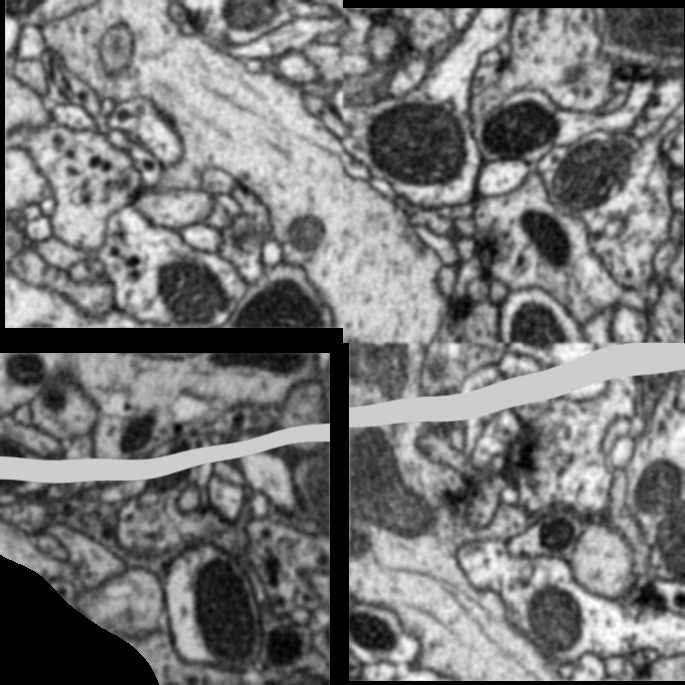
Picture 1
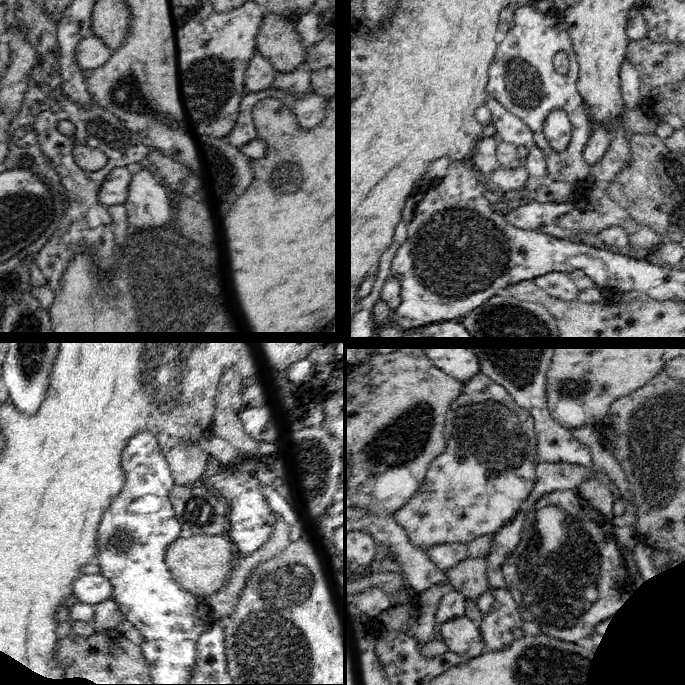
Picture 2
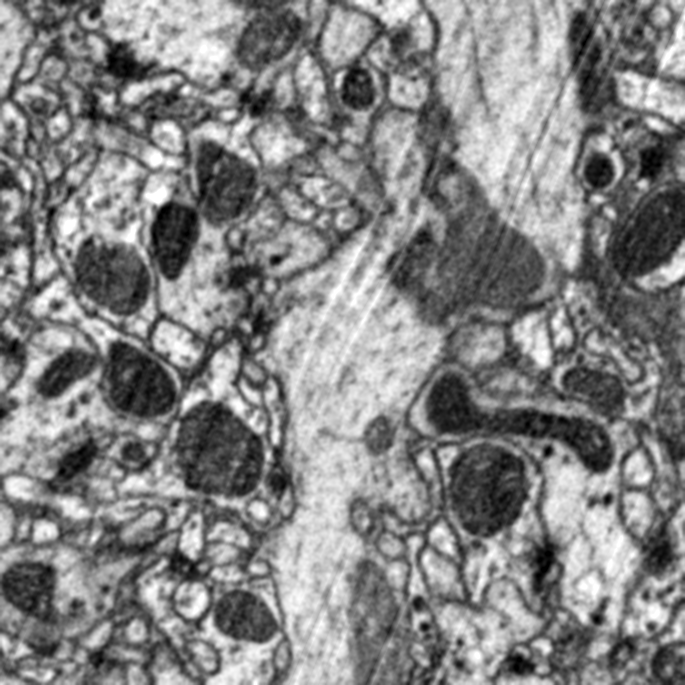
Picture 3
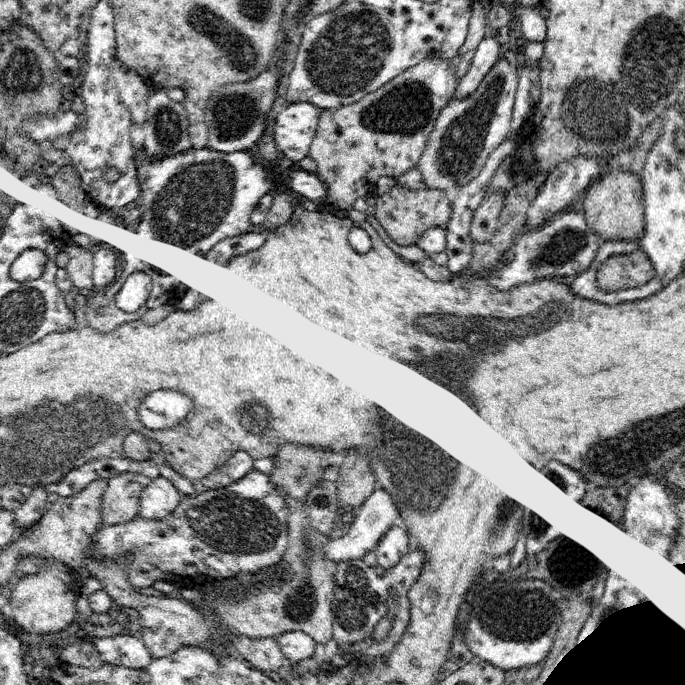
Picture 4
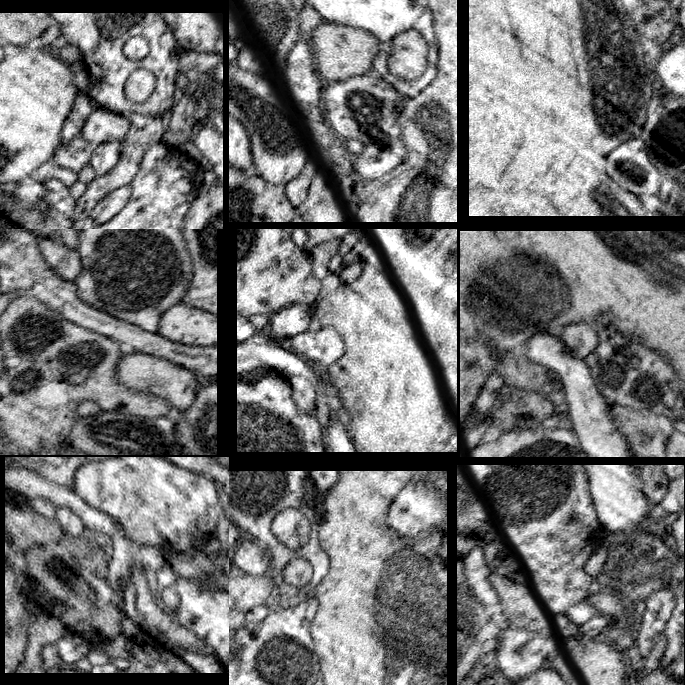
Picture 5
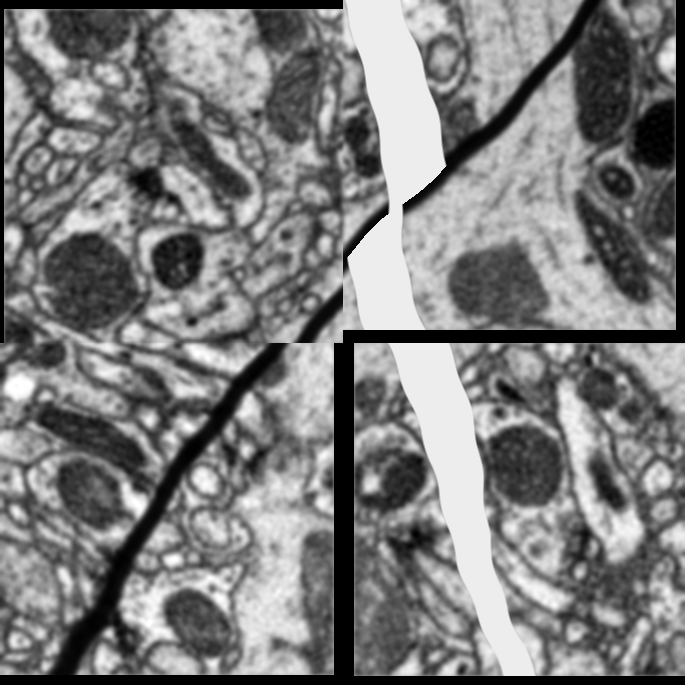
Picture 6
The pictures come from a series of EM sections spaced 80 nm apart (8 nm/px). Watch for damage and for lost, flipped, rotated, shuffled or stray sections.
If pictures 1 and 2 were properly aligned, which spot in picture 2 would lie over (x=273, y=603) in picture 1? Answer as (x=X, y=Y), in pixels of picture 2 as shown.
(x=44, y=256)

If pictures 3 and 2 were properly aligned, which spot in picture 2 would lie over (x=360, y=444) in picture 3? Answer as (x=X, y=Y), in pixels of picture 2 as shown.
(x=303, y=183)

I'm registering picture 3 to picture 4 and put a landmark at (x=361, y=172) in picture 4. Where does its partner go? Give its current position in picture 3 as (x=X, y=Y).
(x=220, y=282)

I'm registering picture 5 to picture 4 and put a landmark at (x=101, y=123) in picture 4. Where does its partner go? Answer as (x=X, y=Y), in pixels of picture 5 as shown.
(x=128, y=495)

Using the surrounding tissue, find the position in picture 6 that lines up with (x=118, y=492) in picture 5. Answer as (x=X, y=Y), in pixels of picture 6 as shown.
(x=68, y=490)

